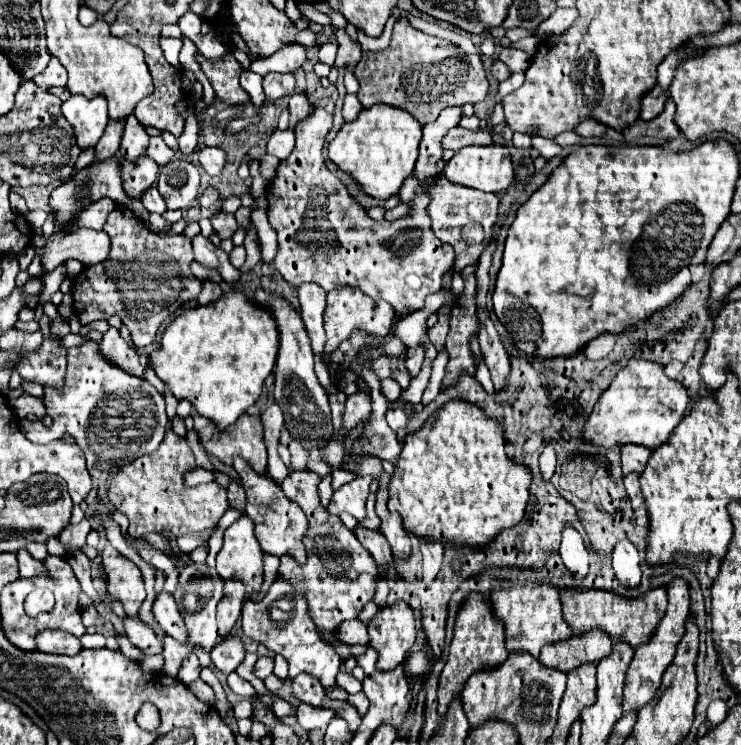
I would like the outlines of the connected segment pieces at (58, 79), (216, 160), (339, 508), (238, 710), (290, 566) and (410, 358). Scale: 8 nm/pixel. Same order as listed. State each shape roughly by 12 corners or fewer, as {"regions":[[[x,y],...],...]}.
{"regions":[[[51,58],[33,78],[41,90],[67,84],[67,72]],[[204,147],[199,162],[212,176],[221,173],[226,153],[216,147]],[[371,476],[333,492],[329,512],[365,518]],[[249,700],[233,706],[235,718],[253,718],[253,706]],[[281,558],[277,576],[295,578],[295,560]],[[409,348],[405,368],[415,378],[423,364],[423,348]]]}

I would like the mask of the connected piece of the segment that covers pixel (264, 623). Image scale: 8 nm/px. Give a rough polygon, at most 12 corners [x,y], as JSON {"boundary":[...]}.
{"boundary":[[301,582],[245,600],[243,632],[281,654],[289,678],[335,686],[341,658],[319,638]]}

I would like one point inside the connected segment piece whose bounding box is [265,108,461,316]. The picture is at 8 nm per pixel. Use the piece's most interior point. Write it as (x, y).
(321, 237)

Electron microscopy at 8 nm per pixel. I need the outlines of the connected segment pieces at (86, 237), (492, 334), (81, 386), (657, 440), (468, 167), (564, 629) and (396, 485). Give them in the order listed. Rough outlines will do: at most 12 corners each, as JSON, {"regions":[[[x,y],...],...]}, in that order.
{"regions":[[[55,230],[39,250],[45,272],[67,258],[91,266],[109,256],[103,230]],[[485,312],[481,320],[479,346],[491,372],[495,392],[507,388],[511,372],[497,330]],[[67,350],[63,388],[45,388],[44,445],[69,434],[87,468],[155,452],[169,422],[145,378]],[[631,360],[599,396],[583,440],[657,448],[687,390]],[[467,146],[443,176],[481,192],[513,182],[507,146]],[[493,580],[507,652],[569,640],[559,592]],[[463,400],[407,436],[389,512],[407,534],[485,550],[531,472]]]}

